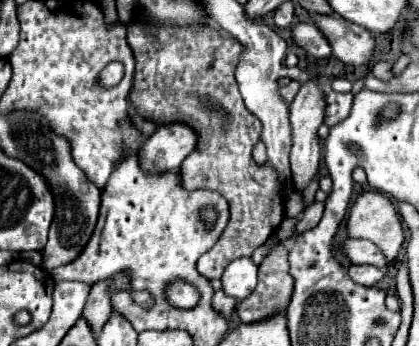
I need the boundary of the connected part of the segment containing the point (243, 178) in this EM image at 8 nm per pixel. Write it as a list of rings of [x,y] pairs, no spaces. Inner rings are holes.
[[[136,18],[128,22],[128,44],[136,54],[136,76],[129,100],[138,116],[154,124],[186,124],[198,136],[194,152],[180,166],[182,188],[214,190],[222,194],[230,206],[228,228],[196,264],[202,276],[210,280],[220,278],[232,260],[252,256],[284,218],[276,172],[270,166],[256,164],[252,158],[252,148],[260,140],[262,122],[246,110],[238,92],[238,82],[234,80],[242,44],[222,36],[214,28],[156,30]],[[200,96],[210,96],[226,108],[228,118],[222,126],[218,114],[200,106]]]

